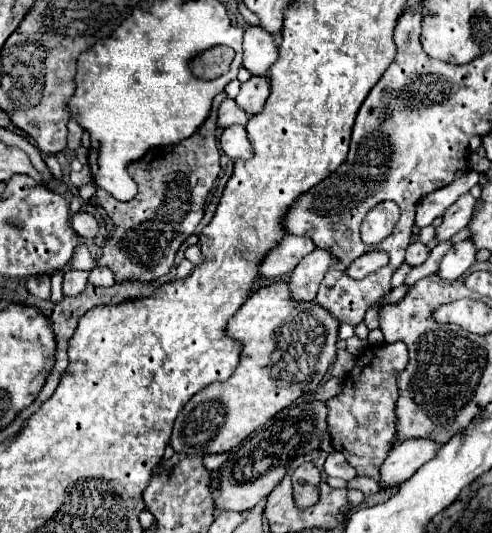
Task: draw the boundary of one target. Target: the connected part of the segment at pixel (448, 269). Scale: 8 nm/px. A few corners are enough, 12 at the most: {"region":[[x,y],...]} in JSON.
{"region":[[470,242],[454,244],[436,276],[454,282],[476,262]]}

